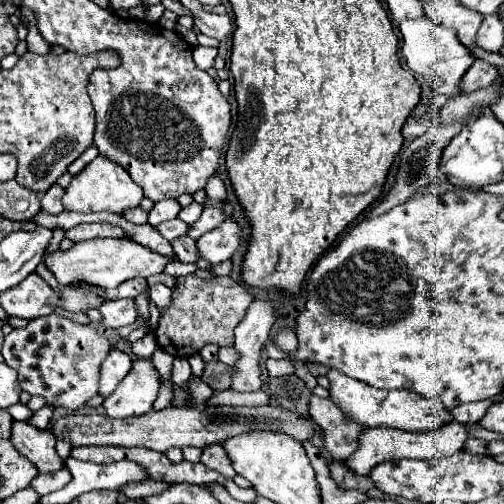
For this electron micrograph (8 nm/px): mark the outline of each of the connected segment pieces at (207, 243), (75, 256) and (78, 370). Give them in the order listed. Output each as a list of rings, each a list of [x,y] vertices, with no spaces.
[[[227,220],[197,240],[197,248],[211,264],[229,260],[241,244],[241,226],[235,220]]]
[[[93,238],[93,240],[77,242],[67,252],[61,250],[53,252],[45,260],[45,264],[63,286],[87,282],[87,284],[97,284],[109,292],[115,292],[119,284],[131,278],[147,278],[153,274],[161,274],[163,268],[173,260],[175,260],[173,256],[163,256],[159,252],[153,252],[147,246],[133,242],[131,238]]]
[[[49,314],[45,318],[31,320],[25,328],[13,328],[9,336],[5,336],[1,354],[5,358],[5,364],[17,370],[21,388],[29,394],[39,394],[47,398],[47,404],[63,406],[69,410],[75,410],[83,406],[91,396],[97,394],[97,378],[99,378],[99,366],[105,360],[105,354],[109,352],[111,344],[101,334],[91,330],[85,324],[77,324],[73,320],[67,320],[57,314]]]

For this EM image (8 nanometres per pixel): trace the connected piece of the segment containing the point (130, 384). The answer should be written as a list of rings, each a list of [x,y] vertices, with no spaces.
[[[135,360],[131,372],[119,382],[117,390],[103,400],[103,410],[111,418],[141,416],[151,410],[159,392],[159,374],[147,360]]]

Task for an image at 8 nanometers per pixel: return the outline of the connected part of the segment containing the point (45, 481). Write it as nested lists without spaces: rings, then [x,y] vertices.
[[[63,466],[61,470],[55,470],[49,474],[39,474],[31,482],[31,488],[35,488],[39,492],[39,496],[43,496],[43,494],[49,494],[49,492],[55,492],[55,490],[67,486],[69,482],[71,482],[71,472],[67,470],[67,466]]]

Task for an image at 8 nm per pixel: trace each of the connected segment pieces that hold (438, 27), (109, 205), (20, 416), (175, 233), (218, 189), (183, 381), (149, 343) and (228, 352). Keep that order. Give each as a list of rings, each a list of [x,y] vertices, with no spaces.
[[[429,16],[401,20],[399,30],[401,30],[401,36],[403,36],[401,54],[405,58],[407,68],[411,72],[423,76],[427,80],[427,84],[437,94],[441,94],[445,98],[455,98],[457,94],[461,94],[463,74],[475,62],[475,56],[465,46],[461,46],[461,42],[457,40],[455,30],[445,28],[441,22],[435,22]]]
[[[97,156],[93,162],[89,162],[79,174],[73,176],[71,184],[67,186],[67,192],[63,196],[63,206],[65,210],[73,210],[73,212],[125,212],[129,208],[139,206],[139,202],[143,200],[143,190],[141,186],[137,186],[127,170],[123,166],[119,166],[117,162],[109,160],[107,156]]]
[[[21,402],[17,406],[11,406],[7,412],[11,414],[13,420],[29,420],[33,416],[33,412],[29,410],[29,406],[27,404],[21,404]]]
[[[175,218],[175,220],[163,222],[161,226],[157,226],[157,230],[159,230],[159,232],[161,232],[169,242],[173,242],[175,238],[187,236],[187,232],[189,232],[189,224],[183,222],[183,220],[179,220],[179,218]]]
[[[211,176],[209,178],[209,182],[205,186],[205,192],[213,200],[219,200],[219,202],[225,202],[227,200],[227,186],[223,184],[223,180],[219,176]]]
[[[175,358],[173,360],[173,374],[171,378],[179,382],[181,388],[187,390],[187,380],[189,380],[189,374],[191,374],[191,366],[187,360],[181,360],[181,358]]]
[[[145,334],[139,342],[135,342],[135,344],[131,344],[131,350],[133,350],[133,354],[137,356],[137,358],[151,358],[151,354],[157,350],[157,342],[155,342],[155,338],[153,338],[153,334]]]
[[[227,346],[219,348],[218,356],[219,361],[225,364],[233,365],[238,360],[239,353],[233,346]]]

